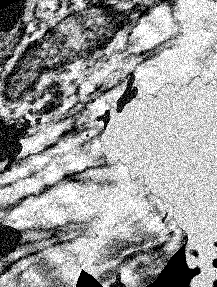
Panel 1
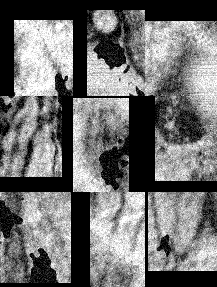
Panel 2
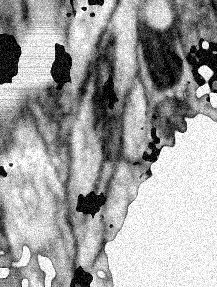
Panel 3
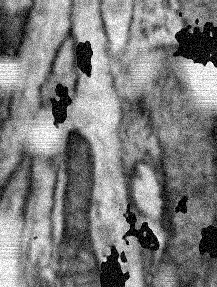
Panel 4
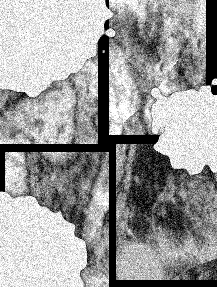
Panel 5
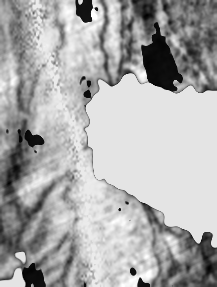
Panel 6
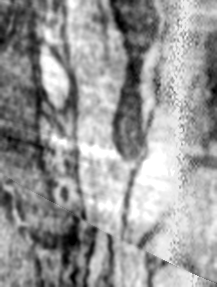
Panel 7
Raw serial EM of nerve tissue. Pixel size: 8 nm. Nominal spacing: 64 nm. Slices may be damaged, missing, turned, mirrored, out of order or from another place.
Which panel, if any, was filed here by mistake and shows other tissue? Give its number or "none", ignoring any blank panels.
none

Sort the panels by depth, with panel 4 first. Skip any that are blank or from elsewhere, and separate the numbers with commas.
4, 7, 6, 1, 3, 2, 5

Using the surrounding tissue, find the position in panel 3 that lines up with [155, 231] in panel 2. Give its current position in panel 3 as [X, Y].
[70, 239]

